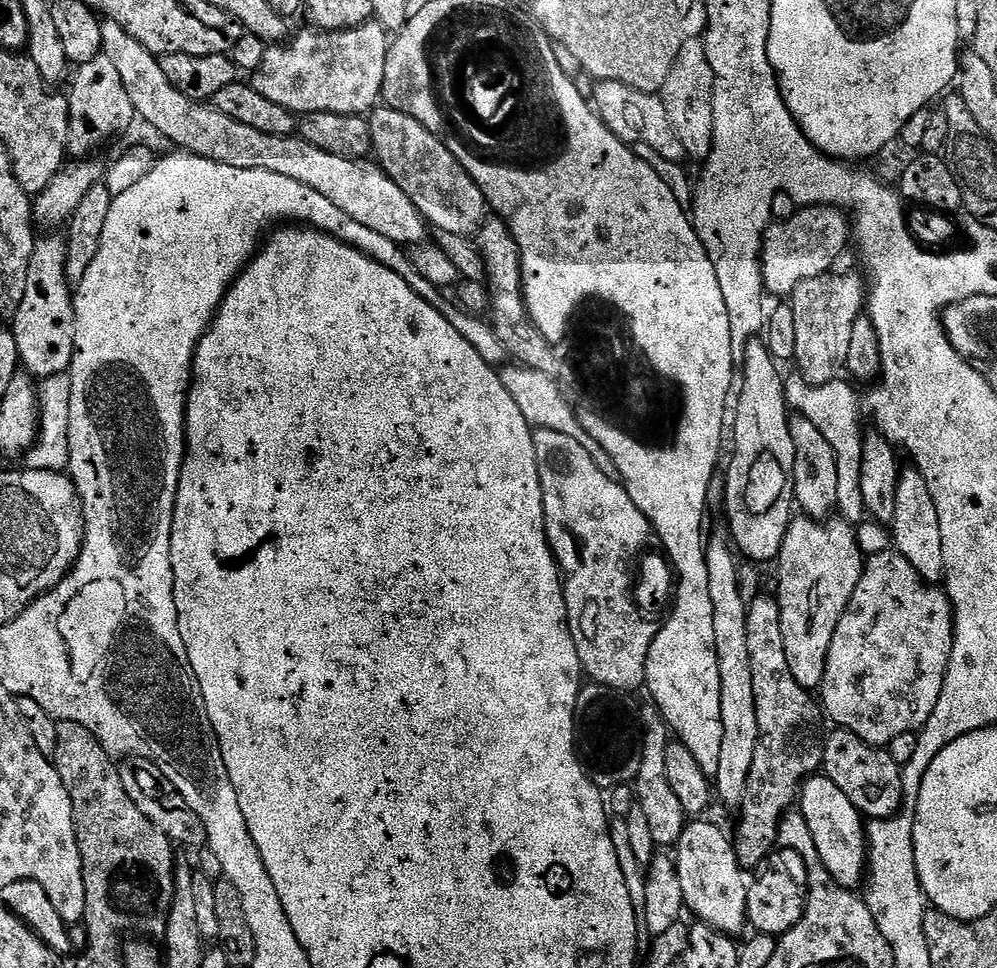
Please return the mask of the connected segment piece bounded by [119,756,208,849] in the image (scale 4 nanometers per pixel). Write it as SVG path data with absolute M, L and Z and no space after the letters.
M129 756L119 765L119 770L122 786L126 786L126 794L130 794L130 802L134 802L134 806L138 806L138 810L142 810L142 814L150 818L150 822L154 822L154 826L158 826L158 830L162 830L173 845L201 849L207 845L208 835L206 826L202 826L202 818L198 818L198 814L186 806L186 798L178 794L156 764L141 756Z

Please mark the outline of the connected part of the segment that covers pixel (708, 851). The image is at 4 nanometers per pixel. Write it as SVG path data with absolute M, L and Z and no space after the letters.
M696 818L691 822L685 823L684 825L684 833L682 834L682 838L674 845L674 859L676 861L676 866L678 870L679 881L682 882L682 894L684 895L684 907L687 909L689 913L691 911L694 915L696 915L695 919L702 924L708 924L714 930L718 930L719 932L723 932L725 936L730 936L733 938L739 937L739 932L743 930L743 928L747 929L749 927L748 923L748 886L749 881L747 879L744 880L744 876L746 876L745 869L741 868L740 863L736 860L736 846L731 835L728 836L723 832L722 829L719 828L716 824L711 824L708 821L708 818Z

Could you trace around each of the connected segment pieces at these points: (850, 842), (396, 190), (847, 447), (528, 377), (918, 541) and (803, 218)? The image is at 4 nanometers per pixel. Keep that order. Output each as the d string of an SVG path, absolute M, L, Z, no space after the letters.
M817 774L809 776L800 785L798 810L802 818L806 818L818 858L822 858L822 866L826 866L834 882L844 888L859 889L868 867L868 837L865 817L860 815L854 802L850 802L850 798L846 798L846 794L842 794L828 776Z
M103 21L102 44L103 55L114 62L137 117L141 121L144 119L154 131L161 132L177 149L210 158L210 162L222 162L222 166L235 166L238 170L271 170L274 174L295 178L297 182L310 186L310 190L318 190L318 194L323 194L329 202L334 202L334 206L350 214L354 222L383 234L395 244L411 246L423 244L429 239L428 221L379 163L368 158L338 158L338 154L318 150L318 146L310 146L310 142L301 140L296 134L261 134L259 130L253 130L243 122L234 122L230 114L222 114L222 110L211 103L186 98L186 94L170 86L170 78L162 74L159 59L150 50L146 50L142 42L130 38L130 34L126 34L126 30L118 26L118 22Z
M796 378L796 381L785 383L784 397L788 399L789 409L795 410L799 415L805 416L818 430L822 430L822 438L834 446L834 458L838 462L838 512L849 524L856 526L865 519L864 503L860 497L860 463L862 462L862 446L864 445L865 433L860 432L860 400L856 397L856 392L851 388L851 383L843 384L843 379L830 381L826 385L816 387L805 383L804 380Z
M515 362L501 367L499 374L502 386L506 386L510 398L514 398L514 402L518 402L518 410L522 410L522 414L533 429L558 430L562 434L574 438L574 442L578 442L582 446L582 450L586 450L586 454L590 454L594 466L598 466L598 470L602 470L602 474L606 474L606 478L619 480L618 466L614 466L610 454L606 454L606 450L602 450L602 446L598 446L598 442L594 442L594 438L590 438L588 431L579 424L577 409L573 405L568 405L569 397L564 394L559 383L552 376L542 374L538 370L530 370Z
M905 467L900 473L898 498L894 505L894 518L890 531L895 551L900 552L902 558L906 558L906 562L910 562L910 566L914 566L914 570L923 580L933 586L939 585L944 579L944 555L942 554L942 530L938 518L938 506L934 506L934 498L926 486L926 478L921 472L917 472L915 467Z
M804 206L789 220L767 225L759 249L762 284L776 296L791 297L794 289L810 278L829 275L836 259L850 244L850 220L841 209L831 206Z

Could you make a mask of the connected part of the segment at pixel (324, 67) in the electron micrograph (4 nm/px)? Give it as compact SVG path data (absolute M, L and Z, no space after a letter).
M377 22L360 24L356 28L348 28L345 32L311 31L300 32L297 36L295 33L283 46L273 47L270 58L264 59L262 64L251 73L252 88L258 90L262 98L270 98L270 102L278 102L278 106L286 106L286 110L297 114L329 112L364 116L371 113L377 107L384 90L390 33Z

